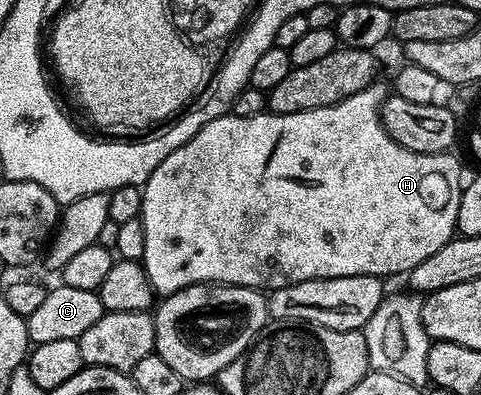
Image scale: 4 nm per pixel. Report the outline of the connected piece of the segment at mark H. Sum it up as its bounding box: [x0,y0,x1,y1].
[140,81,464,296]

